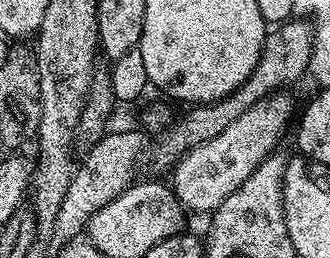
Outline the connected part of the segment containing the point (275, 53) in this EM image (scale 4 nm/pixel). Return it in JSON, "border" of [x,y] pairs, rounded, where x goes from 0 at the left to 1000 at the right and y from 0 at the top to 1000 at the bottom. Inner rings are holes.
{"border":[[[882,74],[858,81],[852,97],[821,109],[806,132],[806,163],[788,198],[788,229],[764,275],[764,291],[715,353],[703,353],[679,384],[639,391],[633,407],[591,407],[573,426],[567,453],[542,450],[527,488],[488,535],[491,578],[515,593],[491,593],[479,624],[491,640],[512,643],[518,628],[542,624],[573,578],[597,562],[630,554],[630,539],[655,539],[667,508],[703,492],[739,430],[752,430],[776,399],[788,399],[806,376],[864,349],[867,329],[903,314],[930,295],[945,229],[945,182],[952,178],[952,101],[927,74]]]}

